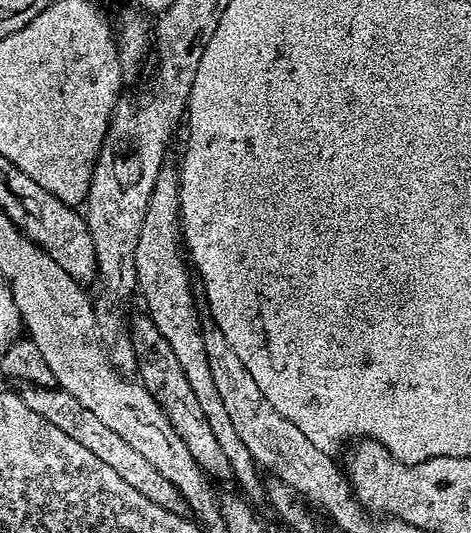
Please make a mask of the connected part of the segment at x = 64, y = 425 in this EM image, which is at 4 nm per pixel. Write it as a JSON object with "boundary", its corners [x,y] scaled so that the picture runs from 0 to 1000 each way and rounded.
{"boundary":[[[70,720],[57,722],[45,734],[45,741],[68,773],[89,780],[93,788],[125,803],[127,811],[142,812],[153,826],[176,835],[200,856],[210,857],[221,871],[227,871],[229,878],[238,880],[246,893],[255,895],[255,901],[263,902],[263,908],[274,908],[280,916],[287,916],[297,931],[306,931],[310,938],[321,938],[327,946],[335,946],[335,949],[367,964],[389,966],[397,959],[397,946],[382,931],[374,912],[359,906],[289,841],[265,831],[238,803],[223,801],[187,765],[168,756],[161,745],[146,743],[123,724]]]}

